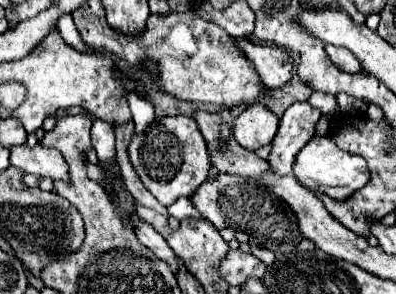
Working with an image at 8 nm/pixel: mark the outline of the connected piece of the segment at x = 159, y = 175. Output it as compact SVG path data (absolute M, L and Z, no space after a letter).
M187 115L155 119L155 123L145 133L133 135L129 145L129 159L143 185L165 207L175 203L179 197L193 195L193 191L197 191L197 187L207 181L211 169L207 143L195 119Z

